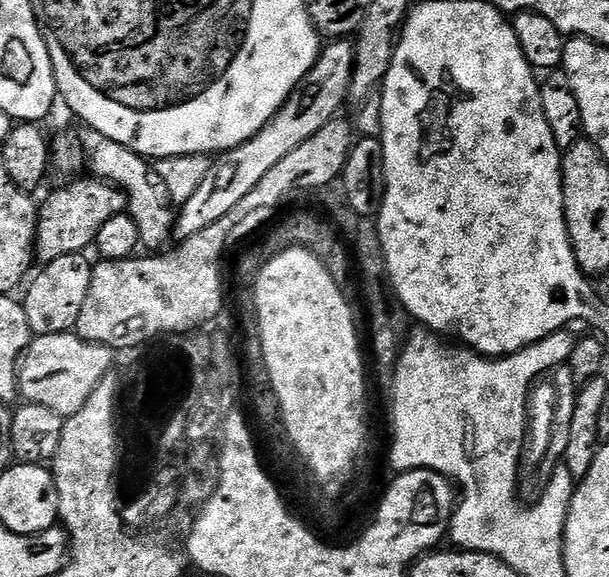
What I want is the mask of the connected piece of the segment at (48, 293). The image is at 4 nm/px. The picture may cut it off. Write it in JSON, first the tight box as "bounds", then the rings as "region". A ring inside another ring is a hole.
{"bounds":[22,253,92,335],"region":[[[83,253],[60,256],[41,267],[37,278],[32,283],[27,283],[28,291],[22,297],[22,305],[33,335],[66,334],[75,327],[92,275],[92,266],[84,258],[86,257]]]}

